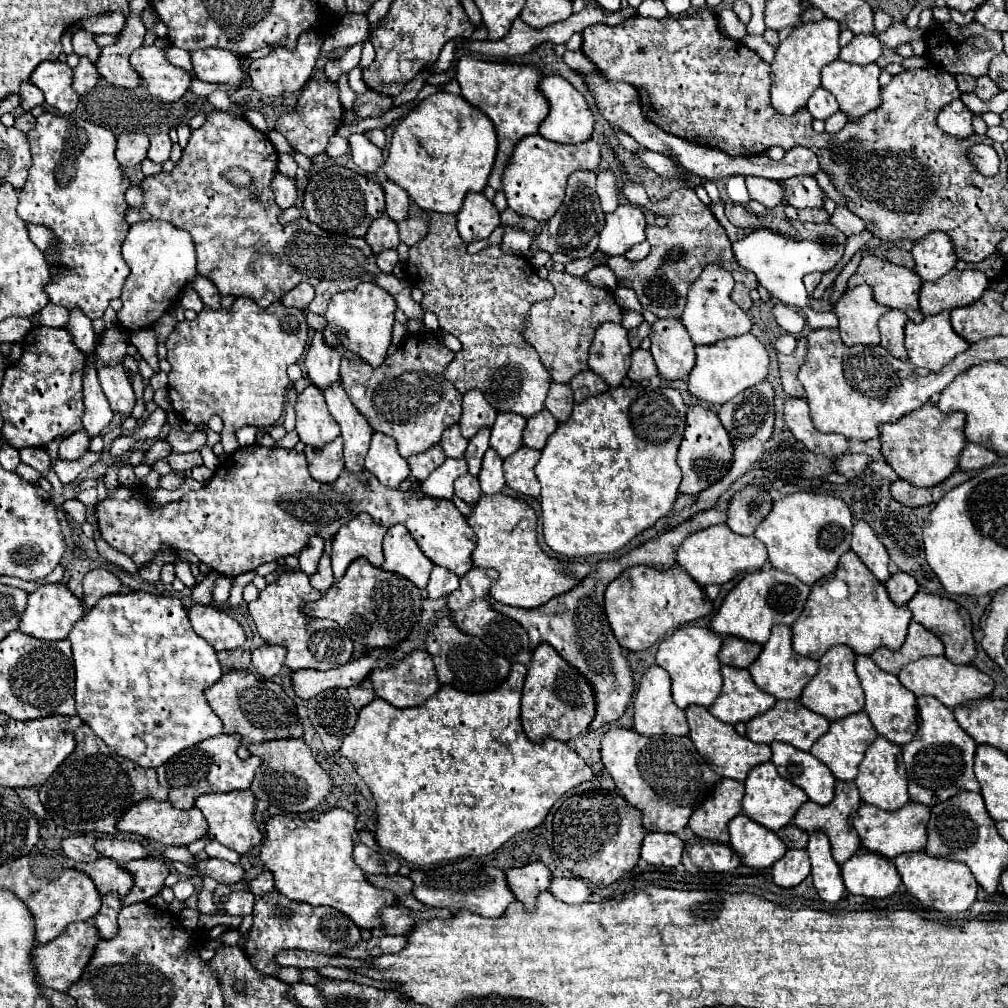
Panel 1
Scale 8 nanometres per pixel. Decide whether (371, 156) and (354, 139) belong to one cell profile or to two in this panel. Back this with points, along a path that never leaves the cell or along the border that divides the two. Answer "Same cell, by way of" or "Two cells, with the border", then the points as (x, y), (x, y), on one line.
Same cell, by way of (363, 147)

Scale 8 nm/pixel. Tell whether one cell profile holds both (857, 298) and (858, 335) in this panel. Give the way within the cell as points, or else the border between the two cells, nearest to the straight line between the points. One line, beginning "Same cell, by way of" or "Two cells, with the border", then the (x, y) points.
Same cell, by way of (862, 306)

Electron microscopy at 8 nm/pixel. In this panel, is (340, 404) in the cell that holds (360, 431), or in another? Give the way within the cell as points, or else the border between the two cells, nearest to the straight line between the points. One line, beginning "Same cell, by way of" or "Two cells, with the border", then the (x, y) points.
Same cell, by way of (355, 430)

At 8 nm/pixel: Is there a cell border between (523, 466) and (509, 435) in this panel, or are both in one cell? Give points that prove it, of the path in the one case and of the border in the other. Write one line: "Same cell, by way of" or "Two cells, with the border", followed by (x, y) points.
Two cells, with the border (504, 459), (511, 456), (511, 454), (514, 454), (517, 450), (519, 450), (519, 448), (521, 448), (521, 446), (524, 445)

